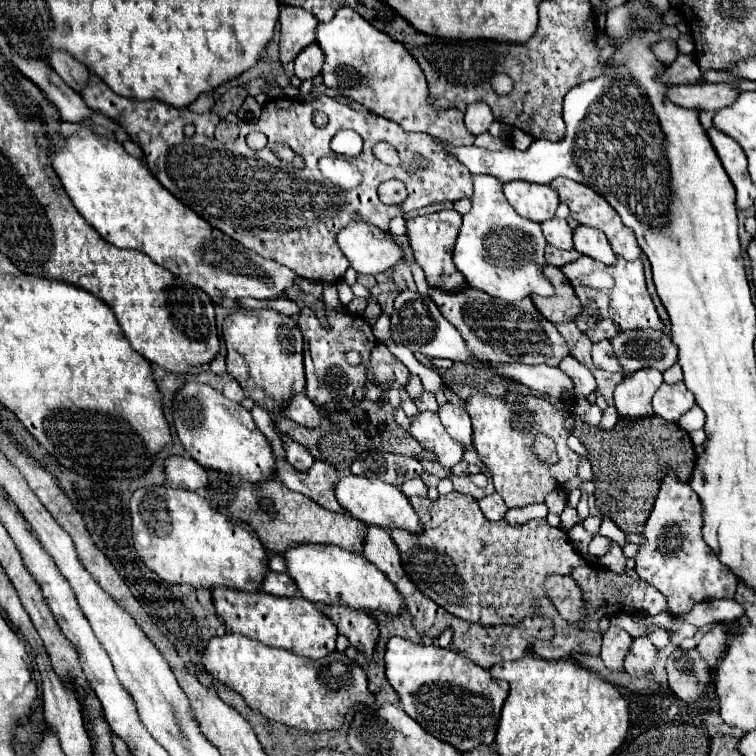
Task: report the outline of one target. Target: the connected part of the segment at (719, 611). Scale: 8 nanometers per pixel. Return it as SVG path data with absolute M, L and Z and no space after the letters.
M711 600L705 604L697 604L697 608L691 614L675 618L675 624L669 628L669 632L673 632L675 626L681 622L689 622L697 628L703 628L703 626L717 624L717 622L737 620L739 616L743 616L743 612L745 610L741 610L741 604L737 604L735 600Z

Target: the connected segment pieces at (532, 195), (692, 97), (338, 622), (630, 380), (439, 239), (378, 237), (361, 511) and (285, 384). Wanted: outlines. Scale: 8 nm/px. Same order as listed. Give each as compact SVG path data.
M515 180L505 184L503 190L515 212L533 222L545 222L553 218L559 206L559 196L557 192L553 192L551 186Z
M685 84L669 86L665 98L681 108L693 110L717 110L733 102L733 96L739 90L731 84Z
M323 606L321 610L327 618L333 620L339 634L345 634L349 638L351 646L355 646L367 658L371 658L377 636L379 636L379 628L367 612L351 610L351 608L343 608L343 606Z
M643 368L627 374L625 380L615 388L615 408L621 416L641 418L651 416L651 398L663 382L663 374L655 368Z
M441 210L441 212L415 216L415 218L407 220L407 236L409 236L411 248L413 248L413 256L421 264L421 268L427 276L427 282L437 288L453 290L453 288L465 286L463 276L457 272L457 268L451 260L459 228L461 228L461 214L455 210Z
M353 218L337 234L337 244L347 256L351 268L359 274L379 274L393 268L401 258L401 248L379 228Z
M341 474L337 484L335 484L335 496L337 502L357 520L371 524L371 526L381 526L381 528L405 528L409 532L419 532L421 524L411 508L407 496L391 484L385 484L377 478L365 478L357 474Z
M243 308L233 312L223 322L223 338L227 344L227 372L237 380L243 390L247 392L247 398L251 398L255 404L261 404L263 408L269 408L273 412L273 420L277 414L281 414L283 402L289 400L293 392L305 390L305 374L303 374L303 336L299 332L295 316L285 316L273 308L265 310L251 310Z

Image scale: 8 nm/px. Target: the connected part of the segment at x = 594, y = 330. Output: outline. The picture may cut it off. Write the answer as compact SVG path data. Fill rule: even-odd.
M581 256L579 260L565 264L561 272L569 278L577 298L581 300L581 312L575 316L575 324L591 342L599 342L605 338L611 340L623 330L663 330L663 322L645 286L641 260L629 262L617 256L617 262L613 266L607 266L589 256Z

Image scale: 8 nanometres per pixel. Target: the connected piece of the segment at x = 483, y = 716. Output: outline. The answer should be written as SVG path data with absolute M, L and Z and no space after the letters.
M393 636L385 650L385 674L399 694L401 708L435 738L451 744L457 752L469 752L479 744L493 744L501 706L507 698L507 682L497 682L489 670L477 666L453 648L425 646Z

